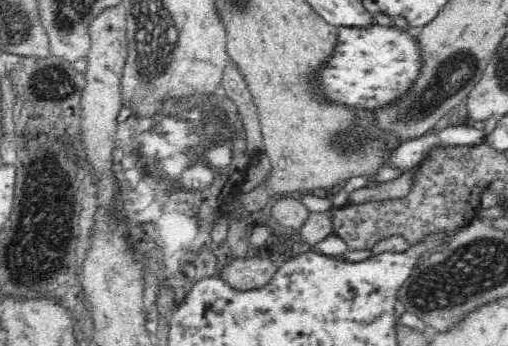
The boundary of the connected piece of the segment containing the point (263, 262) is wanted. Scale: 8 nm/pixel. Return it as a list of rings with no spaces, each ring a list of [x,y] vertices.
[[[262,255],[249,260],[231,260],[215,276],[235,291],[248,292],[267,284],[277,268],[275,262]]]

